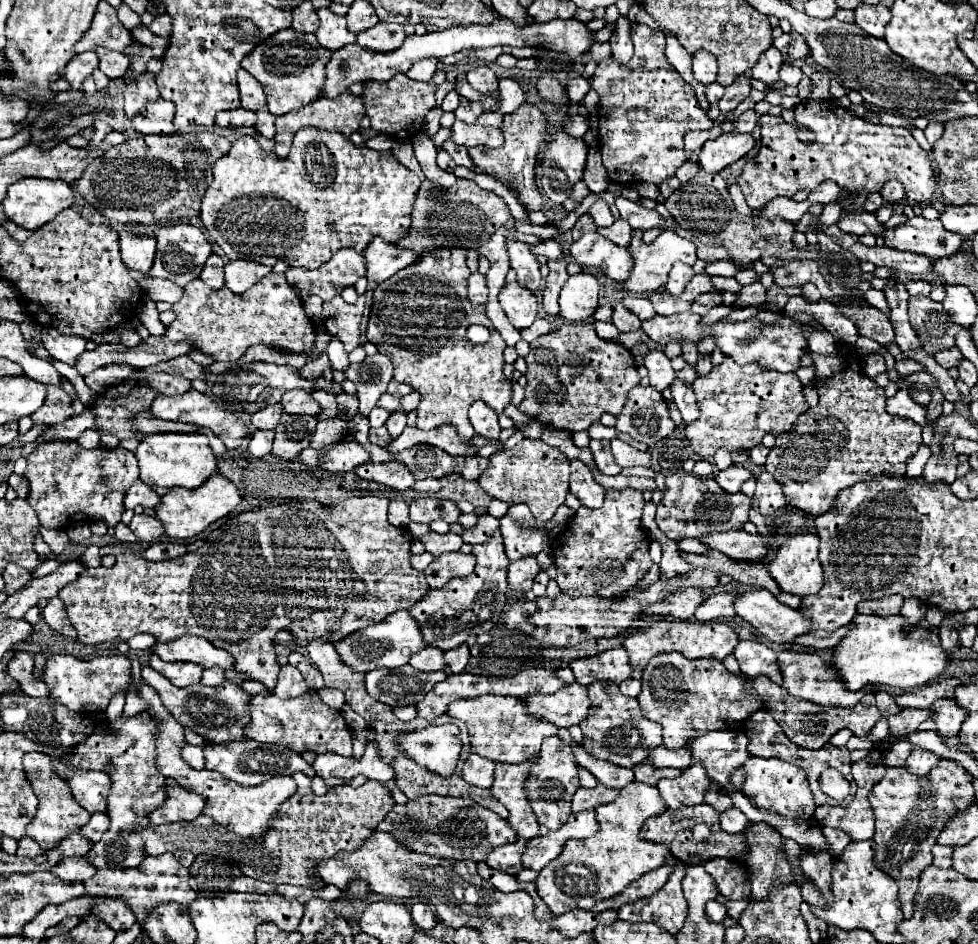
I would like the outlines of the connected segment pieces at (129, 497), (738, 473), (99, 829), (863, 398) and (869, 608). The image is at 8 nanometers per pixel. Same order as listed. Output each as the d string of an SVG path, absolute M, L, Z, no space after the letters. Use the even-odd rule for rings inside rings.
M134 481L126 495L124 495L124 509L134 509L136 505L142 507L156 507L160 503L160 495L156 495L146 483L142 481Z
M732 465L732 467L728 467L728 469L724 469L724 471L720 471L720 473L716 475L716 483L718 483L726 493L738 493L740 485L742 485L746 479L750 479L750 477L752 477L752 473L750 473L748 469L744 469L742 465Z
M94 813L92 819L80 829L80 835L84 839L90 839L90 845L94 845L94 843L98 843L98 839L102 839L106 827L108 827L108 815L106 813Z
M810 353L814 359L814 371L818 385L820 403L808 409L808 413L800 415L794 429L776 437L776 445L770 449L766 459L766 471L782 485L782 491L788 503L800 511L806 511L812 517L826 513L834 505L834 497L860 481L872 481L880 475L888 477L904 477L906 475L906 459L918 451L922 441L922 427L904 417L894 417L886 413L886 395L884 389L878 387L870 377L866 377L860 369L856 353L848 353L842 357L826 357ZM806 465L818 465L818 471L806 469Z
M888 595L878 601L862 601L858 603L858 613L868 613L868 615L878 615L878 617L890 617L898 615L902 607L902 597L900 595Z

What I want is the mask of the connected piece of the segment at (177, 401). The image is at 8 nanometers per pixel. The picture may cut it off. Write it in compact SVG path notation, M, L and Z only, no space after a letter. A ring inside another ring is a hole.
M196 389L186 391L182 395L176 395L176 397L158 395L152 403L152 413L160 419L166 419L166 421L182 421L182 423L196 423L200 427L208 427L216 437L220 437L224 441L224 445L228 449L238 449L242 445L242 439L250 437L250 427L242 419L224 411L212 397L198 393Z

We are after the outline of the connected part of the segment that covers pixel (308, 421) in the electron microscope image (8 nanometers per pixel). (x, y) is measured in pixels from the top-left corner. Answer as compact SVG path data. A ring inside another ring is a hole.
M284 413L276 429L272 455L278 459L298 457L310 445L316 431L316 423L318 423L316 417Z

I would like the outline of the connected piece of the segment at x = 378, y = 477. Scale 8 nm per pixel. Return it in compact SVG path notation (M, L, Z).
M372 461L362 463L362 467L356 467L356 473L362 479L384 483L384 485L398 489L398 491L412 489L412 485L416 483L416 479L404 467L404 463L398 463L398 461L392 461L392 463L372 463Z

